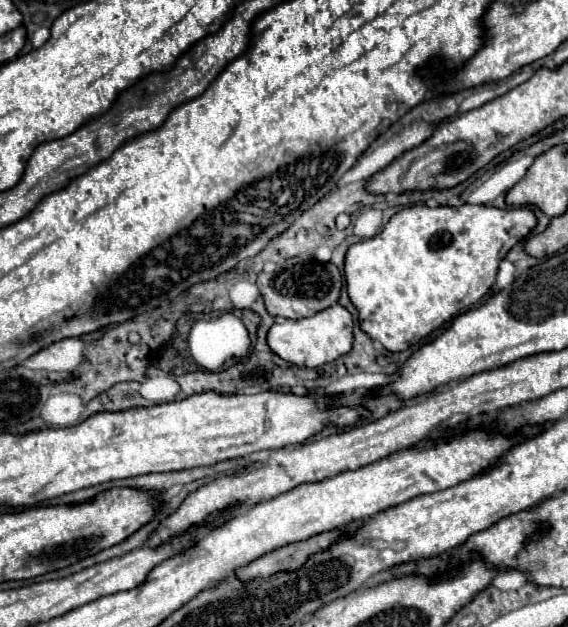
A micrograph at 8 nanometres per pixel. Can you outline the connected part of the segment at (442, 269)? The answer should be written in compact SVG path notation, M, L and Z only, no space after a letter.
M413 205L397 211L383 231L371 239L359 241L345 255L347 293L357 309L359 327L373 341L379 341L387 351L405 351L439 329L449 319L457 317L469 305L475 305L495 283L499 263L509 249L521 243L537 225L535 215L527 207L495 209L487 205L459 207L427 207Z

